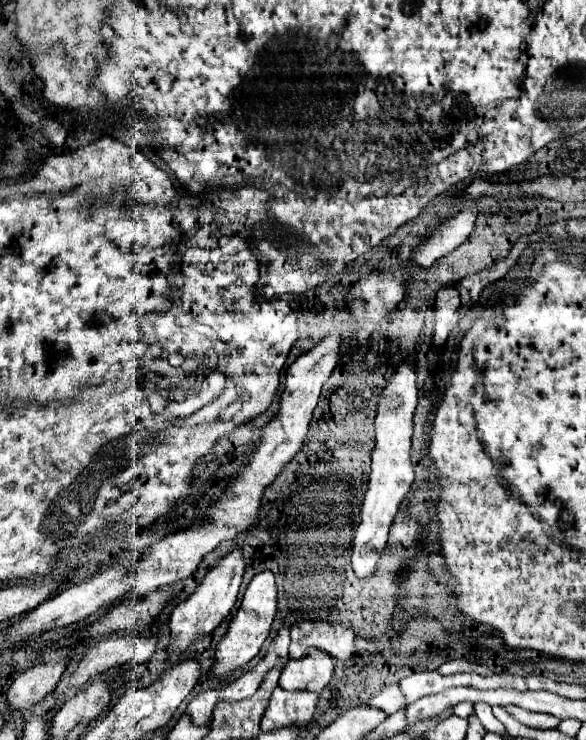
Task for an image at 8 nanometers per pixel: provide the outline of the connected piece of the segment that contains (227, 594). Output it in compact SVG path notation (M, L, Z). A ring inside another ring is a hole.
M234 550L232 554L228 554L226 558L222 558L218 562L218 566L214 566L212 570L208 570L208 574L202 578L200 586L182 602L176 604L176 608L170 614L170 656L166 662L176 660L184 650L188 650L190 644L202 640L206 634L214 632L214 628L230 614L230 610L236 604L238 598L238 588L242 582L242 574L244 574L244 560L242 560L242 552Z

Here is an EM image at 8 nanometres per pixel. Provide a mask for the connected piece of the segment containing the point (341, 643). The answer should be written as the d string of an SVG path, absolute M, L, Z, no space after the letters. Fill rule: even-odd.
M326 618L294 624L290 628L290 638L290 658L294 660L308 656L310 648L320 648L322 652L328 652L328 656L332 656L336 662L346 662L356 654L354 632L348 626L330 622Z

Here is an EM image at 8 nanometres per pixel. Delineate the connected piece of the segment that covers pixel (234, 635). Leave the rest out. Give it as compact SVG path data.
M264 570L260 574L256 574L252 578L252 582L248 584L246 592L244 592L244 598L240 602L240 608L238 612L234 614L234 618L230 620L228 624L228 632L226 636L218 642L216 646L216 652L214 652L214 666L212 666L212 672L218 680L222 680L224 676L228 676L230 672L234 672L236 668L248 664L256 654L258 650L262 648L264 640L268 638L270 634L270 626L274 622L274 616L278 612L278 590L276 590L276 578L270 570Z

